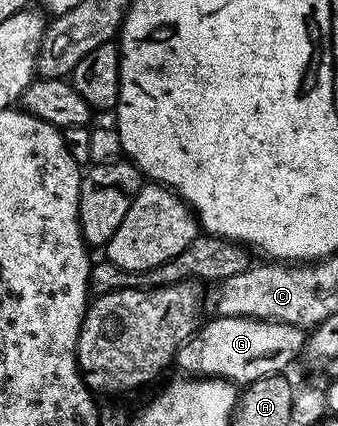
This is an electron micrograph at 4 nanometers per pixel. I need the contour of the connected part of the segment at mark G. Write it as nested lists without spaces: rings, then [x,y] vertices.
[[[213,316],[177,350],[175,366],[185,376],[226,378],[234,384],[248,384],[263,376],[288,371],[288,366],[305,349],[306,331],[286,322],[268,322],[262,318]]]

